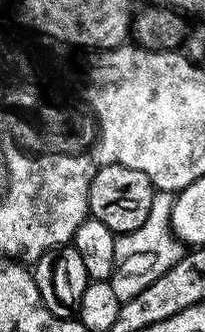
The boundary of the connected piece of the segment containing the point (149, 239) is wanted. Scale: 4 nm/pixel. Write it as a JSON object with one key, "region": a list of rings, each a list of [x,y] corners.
{"region":[[[156,193],[150,204],[150,216],[146,216],[146,224],[142,224],[142,228],[134,228],[134,232],[117,237],[114,248],[114,272],[110,281],[121,302],[138,296],[142,288],[154,284],[154,280],[158,280],[158,276],[162,276],[162,272],[166,272],[180,258],[182,243],[172,233],[173,201],[171,193]]]}

